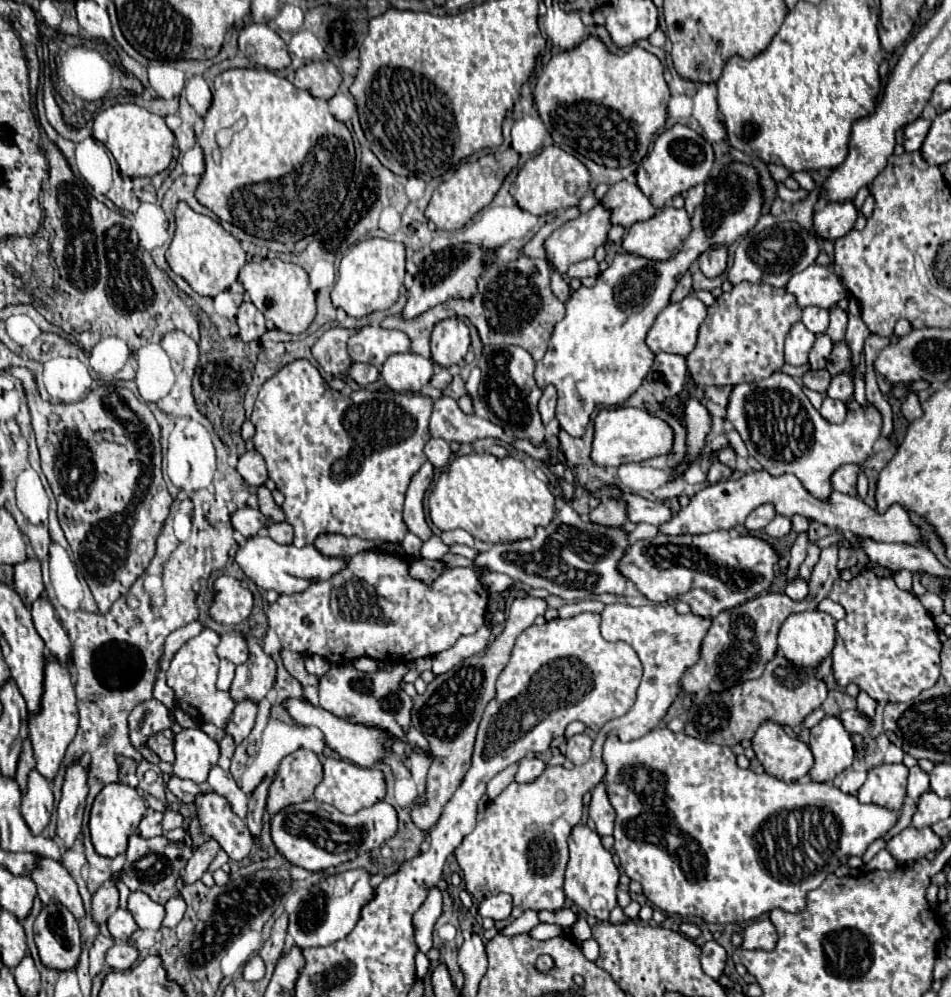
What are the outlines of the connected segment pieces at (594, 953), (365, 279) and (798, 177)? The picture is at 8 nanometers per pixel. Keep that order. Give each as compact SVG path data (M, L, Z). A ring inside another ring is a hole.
M587 939L587 941L583 941L581 949L583 949L583 955L585 955L589 961L595 961L595 959L599 957L599 945L597 945L595 939Z
M365 239L349 249L339 265L339 281L331 291L331 301L335 307L343 309L351 317L365 317L373 311L389 309L401 295L401 285L405 277L405 255L407 247L389 239Z
M792 172L791 177L793 177L799 183L801 188L804 188L807 191L811 191L815 188L815 182L808 172Z

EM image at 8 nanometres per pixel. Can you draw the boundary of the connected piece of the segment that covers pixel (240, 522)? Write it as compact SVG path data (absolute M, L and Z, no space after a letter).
M243 507L243 509L239 509L237 513L233 513L231 523L233 523L233 527L235 527L241 535L245 535L245 537L253 537L253 535L257 535L261 529L267 527L265 515L261 515L259 509L251 509L251 507Z

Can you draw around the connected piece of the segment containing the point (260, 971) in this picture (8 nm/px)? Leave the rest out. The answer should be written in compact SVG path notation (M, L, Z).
M253 955L253 957L247 961L245 969L243 969L243 977L245 977L247 981L259 981L259 979L263 979L263 975L265 975L263 959L261 959L259 955Z

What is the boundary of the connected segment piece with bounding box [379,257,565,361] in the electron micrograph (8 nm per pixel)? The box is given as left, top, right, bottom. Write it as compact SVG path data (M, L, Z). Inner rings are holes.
M517 257L499 267L491 267L477 281L477 293L473 299L447 299L445 303L425 311L417 319L403 319L401 315L385 317L379 325L387 329L401 329L411 339L429 337L437 321L447 317L469 317L477 327L483 345L519 345L527 349L535 361L543 359L549 337L557 321L565 317L565 305L551 293L549 267L545 259Z

